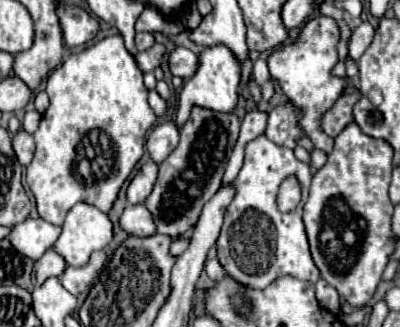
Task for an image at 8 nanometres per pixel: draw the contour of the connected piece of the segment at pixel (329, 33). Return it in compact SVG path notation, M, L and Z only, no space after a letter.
M318 16L318 18L312 18L304 26L304 30L300 32L294 44L276 48L272 56L268 58L268 68L270 68L272 78L280 84L280 88L290 98L290 102L294 102L302 110L302 128L306 136L310 136L312 144L324 152L332 150L334 140L320 130L320 114L328 110L342 96L344 86L350 82L350 80L342 80L330 74L332 66L338 60L338 52L336 52L338 38L340 38L340 30L336 22L332 18Z

